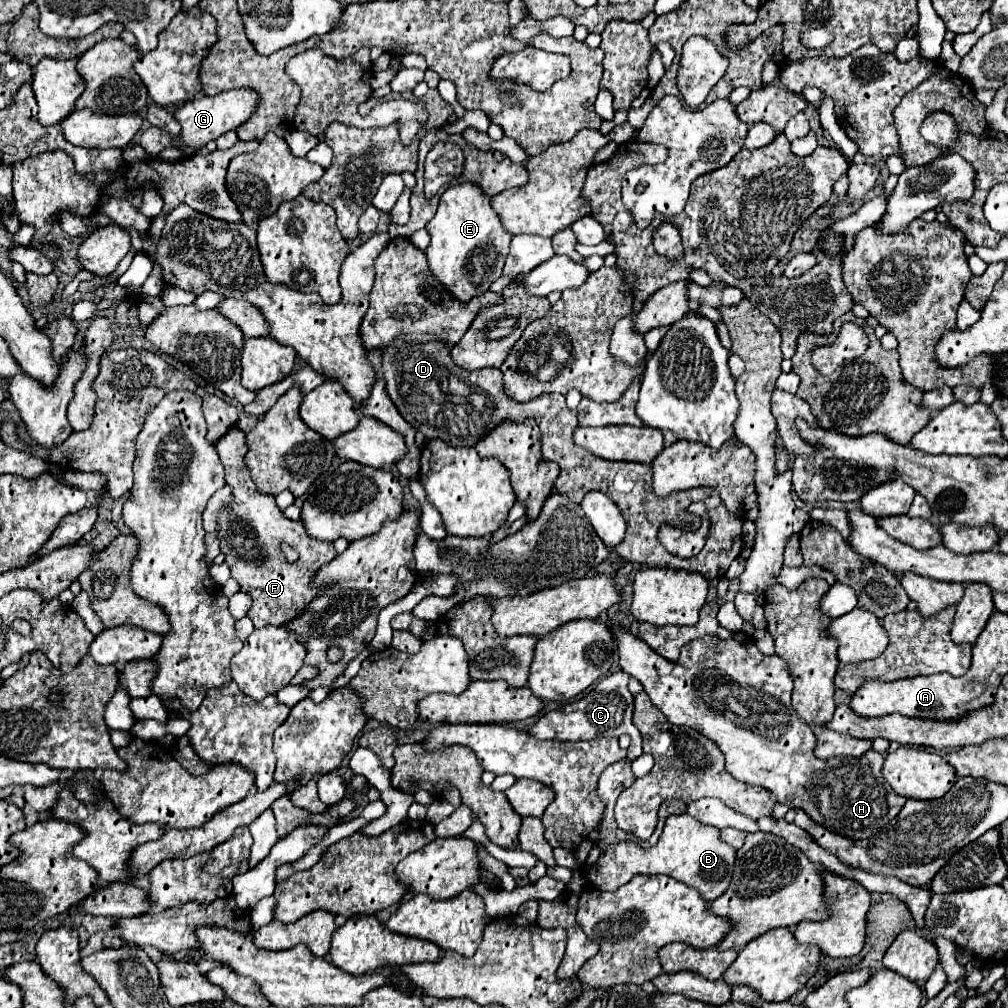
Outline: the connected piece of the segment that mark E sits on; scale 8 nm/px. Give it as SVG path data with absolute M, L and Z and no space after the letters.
M461 182L449 186L441 196L435 220L431 220L425 230L431 236L431 244L425 250L429 268L457 300L469 302L473 296L487 292L501 276L513 236L501 226L491 198L477 184Z

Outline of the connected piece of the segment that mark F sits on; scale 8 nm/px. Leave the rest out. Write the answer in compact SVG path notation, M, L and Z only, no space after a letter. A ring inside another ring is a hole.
M233 426L217 440L217 452L225 466L225 482L233 490L233 502L223 506L217 516L217 538L221 552L225 554L225 562L231 568L231 578L239 582L241 592L247 592L253 598L253 606L247 616L253 620L255 628L287 624L305 612L311 598L321 596L321 590L313 588L311 582L317 570L337 556L337 550L331 542L309 538L301 522L285 518L281 508L275 504L275 496L257 490L243 460L247 454L245 432ZM283 542L299 552L299 562L289 564L285 560L285 554L281 552Z

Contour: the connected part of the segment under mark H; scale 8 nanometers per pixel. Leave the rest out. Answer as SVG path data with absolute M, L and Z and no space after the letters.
M611 626L611 630L615 634L615 642L619 648L621 670L643 684L653 705L665 714L665 718L671 724L689 726L699 734L703 734L705 738L709 738L723 752L725 768L733 778L753 786L763 786L765 790L775 794L781 804L787 804L791 808L801 808L819 826L825 826L827 830L837 832L851 840L867 840L873 834L877 834L885 824L889 824L899 814L899 810L907 802L907 798L897 796L881 776L885 756L875 750L869 750L859 758L855 756L837 756L827 760L815 758L813 754L815 734L807 726L807 722L801 722L801 718L797 718L797 712L791 706L793 678L789 674L789 668L785 666L785 660L779 656L763 656L757 650L751 636L735 634L727 642L713 640L707 636L697 638L693 640L693 646L691 644L683 646L681 658L675 664L661 658L643 640L635 638L627 630L617 626Z

